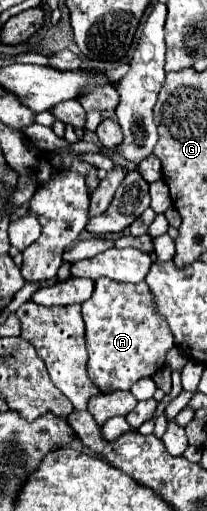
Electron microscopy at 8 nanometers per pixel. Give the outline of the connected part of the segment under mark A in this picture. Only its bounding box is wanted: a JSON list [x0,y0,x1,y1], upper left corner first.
[82,278,174,392]

